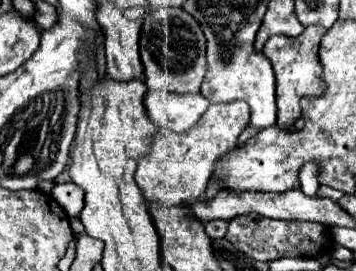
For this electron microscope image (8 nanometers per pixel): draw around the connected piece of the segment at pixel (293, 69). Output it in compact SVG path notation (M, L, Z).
M306 27L300 37L284 37L276 35L270 37L264 45L264 55L272 61L276 73L276 105L278 105L278 123L280 129L290 131L294 121L302 115L302 99L316 99L324 93L324 79L322 67L318 59L318 45L322 35L326 33L324 27Z

